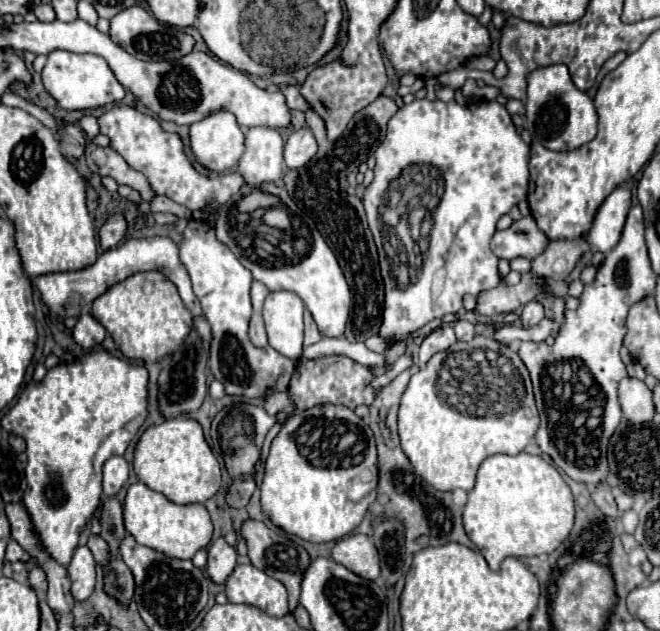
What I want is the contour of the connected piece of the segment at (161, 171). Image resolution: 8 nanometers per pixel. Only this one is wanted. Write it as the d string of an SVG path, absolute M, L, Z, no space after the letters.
M116 105L110 111L106 111L100 119L100 133L110 137L110 147L118 151L126 163L134 169L140 171L148 177L148 183L152 185L156 195L166 195L172 201L188 207L188 209L202 209L210 199L218 201L220 205L226 203L238 189L244 185L244 179L238 173L226 173L220 177L206 177L200 175L184 155L184 145L176 133L166 133L160 123L150 117L140 113L134 107L124 107Z

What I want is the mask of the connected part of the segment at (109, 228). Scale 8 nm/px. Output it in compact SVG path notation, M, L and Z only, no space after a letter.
M114 214L100 229L100 245L104 249L114 247L126 233L126 220L122 214Z

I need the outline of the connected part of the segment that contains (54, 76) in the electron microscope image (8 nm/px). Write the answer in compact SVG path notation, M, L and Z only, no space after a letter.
M52 51L48 61L42 69L42 83L48 93L58 101L60 107L74 111L74 109L96 109L106 107L112 103L120 103L126 95L124 87L114 77L108 63L98 55L76 55L68 51Z

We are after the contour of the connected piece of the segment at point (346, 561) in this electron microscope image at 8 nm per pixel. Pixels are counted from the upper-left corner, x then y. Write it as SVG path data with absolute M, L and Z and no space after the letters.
M348 535L340 541L336 541L332 549L332 559L346 569L352 569L352 573L364 577L364 579L378 579L380 575L380 559L378 551L372 545L372 539L368 535Z

